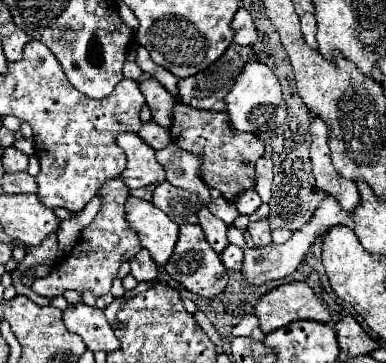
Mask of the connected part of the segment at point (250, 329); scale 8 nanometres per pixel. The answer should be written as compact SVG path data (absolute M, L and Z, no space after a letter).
M255 315L243 317L243 319L239 321L239 325L233 327L231 335L233 335L233 337L251 337L251 339L255 339L255 341L263 341L263 337L265 337L265 333L263 333L261 327L259 327L259 319L257 319Z

